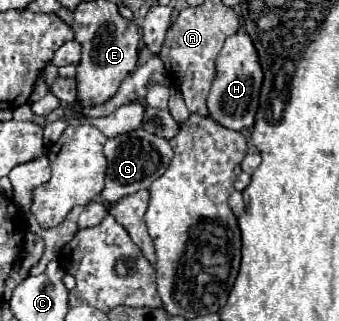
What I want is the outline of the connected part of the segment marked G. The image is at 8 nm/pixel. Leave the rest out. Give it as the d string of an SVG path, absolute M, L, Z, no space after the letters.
M135 129L131 133L107 139L103 155L107 159L107 173L105 173L105 187L101 191L101 199L105 203L115 203L125 195L147 189L149 183L153 183L153 179L159 179L165 173L169 159L173 157L173 149L169 147L167 139L151 135L145 129Z

